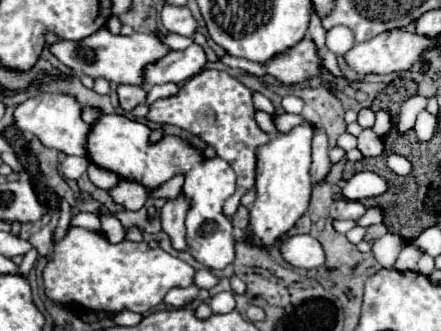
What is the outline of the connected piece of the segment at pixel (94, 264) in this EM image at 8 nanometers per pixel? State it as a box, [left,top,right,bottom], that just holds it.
[43,227,195,313]

